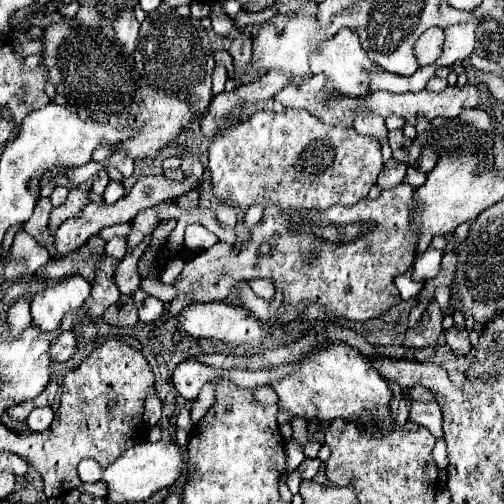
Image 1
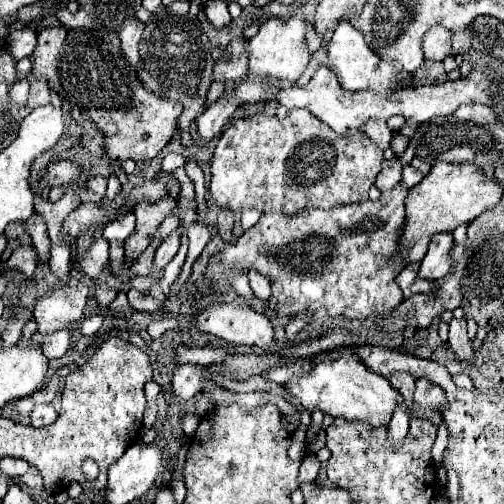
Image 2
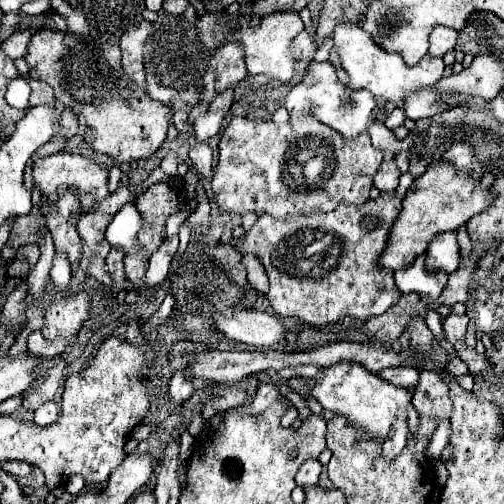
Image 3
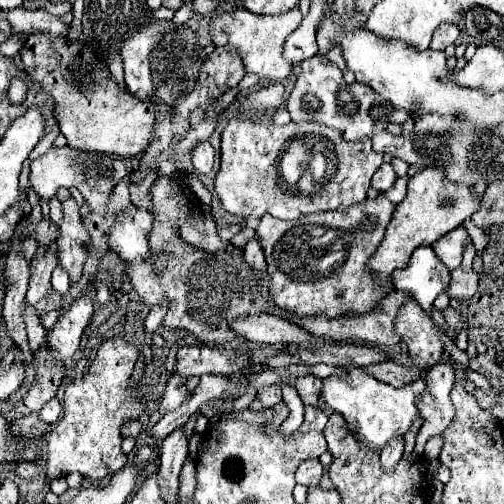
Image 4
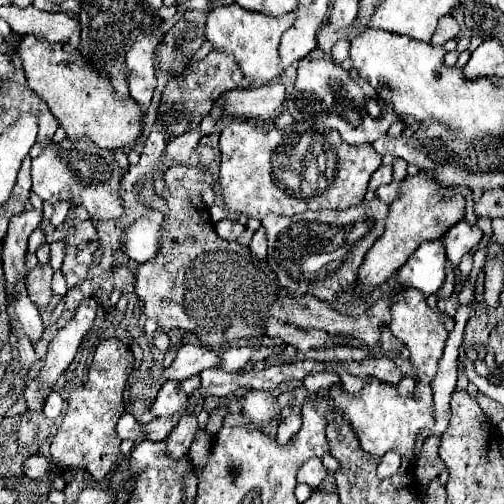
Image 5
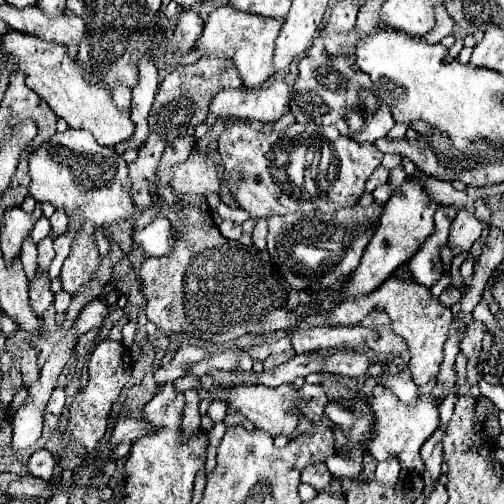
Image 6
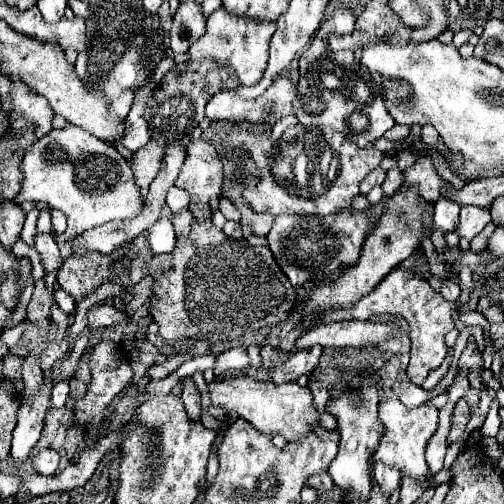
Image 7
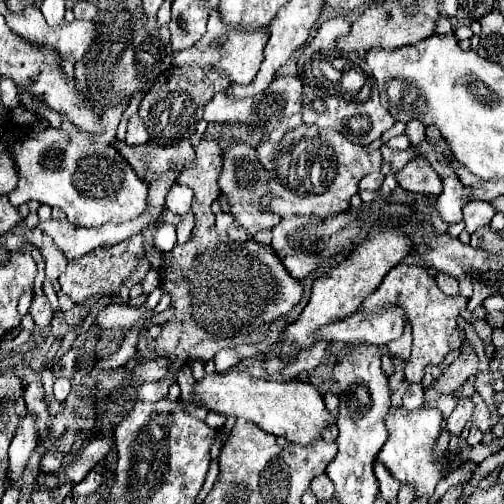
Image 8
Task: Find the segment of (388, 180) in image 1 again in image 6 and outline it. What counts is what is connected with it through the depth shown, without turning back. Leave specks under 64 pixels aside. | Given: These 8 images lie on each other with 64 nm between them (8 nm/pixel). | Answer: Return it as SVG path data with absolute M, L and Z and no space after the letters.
M378 166L374 172L372 172L372 176L368 178L368 182L366 182L366 192L372 192L378 184L384 184L388 180L388 170L384 168L384 166Z

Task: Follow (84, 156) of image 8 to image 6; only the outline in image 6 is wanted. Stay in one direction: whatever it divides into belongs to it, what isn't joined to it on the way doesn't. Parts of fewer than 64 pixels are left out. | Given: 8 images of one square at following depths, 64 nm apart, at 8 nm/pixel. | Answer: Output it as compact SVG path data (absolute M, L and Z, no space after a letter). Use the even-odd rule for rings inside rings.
M66 130L64 134L52 136L52 140L44 142L36 152L30 154L30 196L38 202L49 202L55 208L64 208L70 214L80 210L86 222L94 226L110 224L114 220L122 220L134 212L130 198L130 182L128 182L128 164L114 152L114 148L100 146L90 132L84 130ZM74 224L74 226L70 226L70 230L68 230L66 234L58 236L58 238L54 240L54 250L56 250L56 256L54 256L54 260L52 260L52 266L50 266L50 270L48 270L48 276L50 276L50 280L54 280L56 276L60 276L62 262L66 260L66 256L68 256L68 252L70 252L72 238L74 238L74 234L76 234L76 230L78 230L80 226L82 226L82 224Z

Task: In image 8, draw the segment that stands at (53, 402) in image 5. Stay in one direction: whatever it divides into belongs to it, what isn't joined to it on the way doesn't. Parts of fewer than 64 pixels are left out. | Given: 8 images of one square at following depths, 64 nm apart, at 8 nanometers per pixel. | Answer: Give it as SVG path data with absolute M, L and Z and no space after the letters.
M58 378L58 380L54 382L54 398L56 398L58 402L64 402L68 394L70 394L70 380L68 380L68 378Z

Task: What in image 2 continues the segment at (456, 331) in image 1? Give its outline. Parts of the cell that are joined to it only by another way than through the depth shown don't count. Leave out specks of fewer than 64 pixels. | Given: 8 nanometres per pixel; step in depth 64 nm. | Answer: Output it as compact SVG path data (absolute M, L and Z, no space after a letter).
M452 320L450 322L450 332L448 332L448 344L454 350L454 354L462 360L472 360L472 342L466 334L466 320Z

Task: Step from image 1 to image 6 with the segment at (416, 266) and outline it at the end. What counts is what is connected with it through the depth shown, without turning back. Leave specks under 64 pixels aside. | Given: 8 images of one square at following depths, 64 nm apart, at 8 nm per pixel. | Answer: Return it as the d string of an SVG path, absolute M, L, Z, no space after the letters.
M460 210L452 222L452 228L450 228L450 240L448 240L448 246L454 250L454 256L462 254L462 252L468 252L472 248L472 244L480 238L484 230L484 224L468 214L466 210Z

